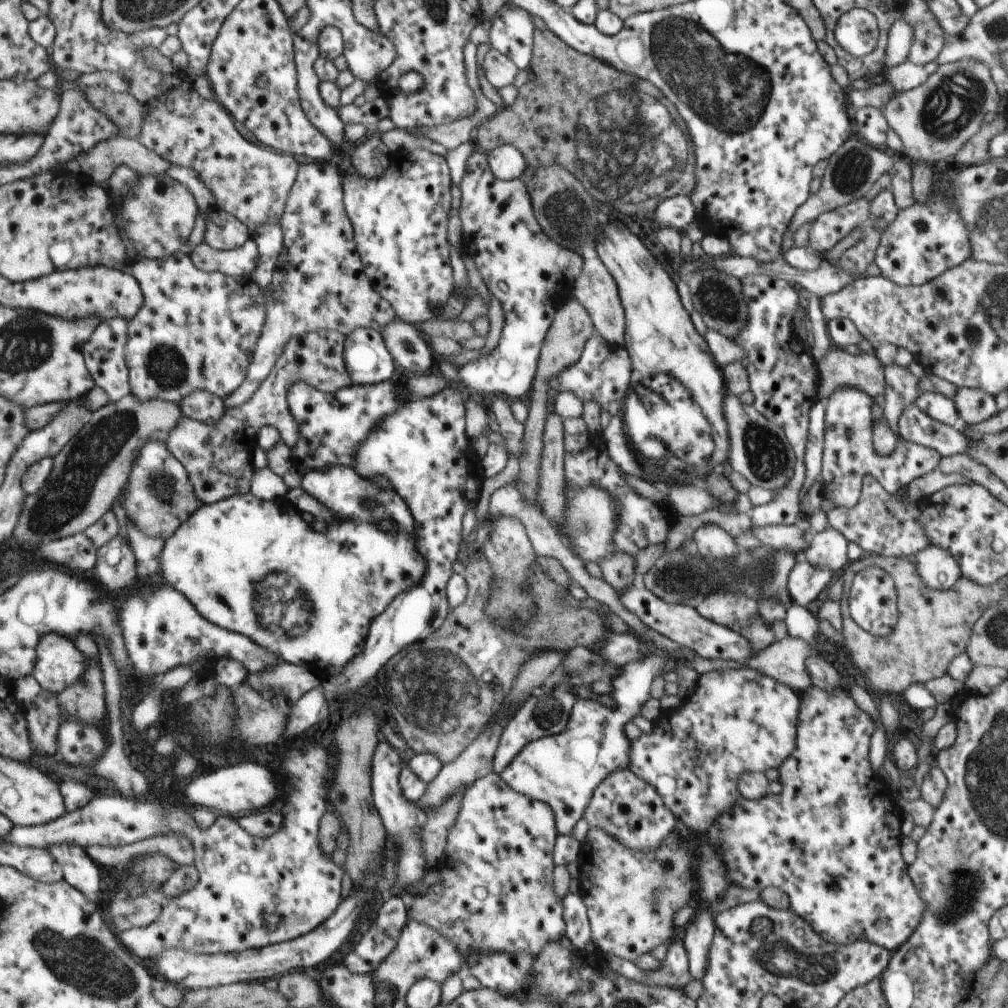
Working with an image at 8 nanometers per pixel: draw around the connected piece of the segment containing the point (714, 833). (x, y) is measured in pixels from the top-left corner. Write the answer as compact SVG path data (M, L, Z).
M810 684L802 691L800 703L801 726L796 726L797 750L793 749L793 754L785 758L785 766L779 765L776 768L781 792L768 793L758 799L739 798L729 812L720 814L706 830L709 844L715 848L720 857L722 869L730 884L758 892L769 887L782 890L788 896L789 908L796 915L800 915L825 942L848 945L863 939L894 952L917 930L922 915L925 914L925 902L922 901L921 894L918 894L908 874L909 858L905 858L905 818L909 818L909 814L901 809L901 802L897 802L896 797L891 797L890 784L883 780L877 766L873 766L873 750L869 750L869 746L873 746L873 738L877 738L877 718L873 718L873 714L869 714L869 710L865 710L865 706L857 702L857 694L853 694L853 690L844 690L839 685L824 689Z

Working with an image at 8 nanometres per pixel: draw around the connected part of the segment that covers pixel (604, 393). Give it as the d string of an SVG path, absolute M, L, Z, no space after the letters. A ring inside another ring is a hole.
M593 333L576 364L568 366L558 374L558 384L554 392L573 392L583 403L595 401L605 407L609 402L624 400L625 392L630 392L631 369L629 355L623 346L611 346L604 338Z

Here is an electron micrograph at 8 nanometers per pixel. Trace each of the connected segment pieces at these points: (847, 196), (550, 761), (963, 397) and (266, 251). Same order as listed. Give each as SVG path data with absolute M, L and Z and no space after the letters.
M854 136L841 144L826 160L827 165L820 179L819 190L801 204L797 209L796 216L793 217L792 224L789 225L789 232L792 235L801 224L811 224L821 213L863 199L875 180L879 176L883 176L885 172L890 176L889 189L894 198L895 206L904 209L915 202L911 195L912 163L907 163L902 155L898 158L887 156L885 152L881 152L867 143L859 142Z
M645 642L650 646L650 654L623 665L620 673L611 678L610 697L614 700L611 707L577 698L561 732L528 742L499 774L517 793L548 803L559 835L572 832L601 781L614 771L631 766L629 740L623 734L623 726L634 716L640 716L649 698L651 680L672 664L664 651Z
M956 387L952 401L955 403L960 423L965 426L979 424L990 419L998 411L994 396L981 389Z
M265 225L255 230L253 239L260 250L260 264L252 279L262 288L268 289L274 279L278 258L284 248L284 230L279 225Z

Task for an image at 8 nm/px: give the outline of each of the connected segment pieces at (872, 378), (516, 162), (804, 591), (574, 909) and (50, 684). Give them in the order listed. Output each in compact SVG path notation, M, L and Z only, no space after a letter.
M830 347L817 366L821 373L820 400L823 403L840 388L857 389L872 399L884 392L884 373L875 354L852 356L844 349Z
M501 145L486 153L486 163L491 174L500 181L517 179L527 164L513 145Z
M798 558L787 582L793 604L806 608L807 604L811 604L819 596L819 592L823 592L829 586L832 573Z
M567 892L562 898L563 920L565 923L564 936L569 940L573 950L584 952L585 946L592 940L590 937L590 926L586 917L586 908L578 893Z
M50 632L37 647L35 678L42 688L60 693L77 684L88 668L86 654L67 635Z

